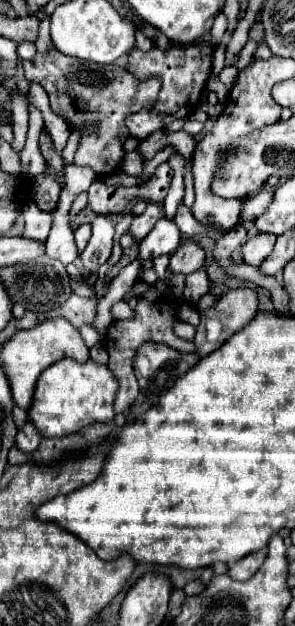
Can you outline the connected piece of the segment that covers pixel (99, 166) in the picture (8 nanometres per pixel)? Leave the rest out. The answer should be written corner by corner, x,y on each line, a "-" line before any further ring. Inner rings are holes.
51,50
47,56
37,52
33,60
23,62
23,68
29,82
35,80
43,84
51,98
51,110
55,114
61,114
73,130
83,126
85,122
97,122
95,134
81,138
75,154
75,164
91,166
97,176
107,176
120,169
125,156
125,150
121,146
129,138
125,118
133,112
139,112
141,108
153,108
157,92
161,90
161,82
157,78
135,80
135,76
121,66
73,60
71,56
65,56
57,50

